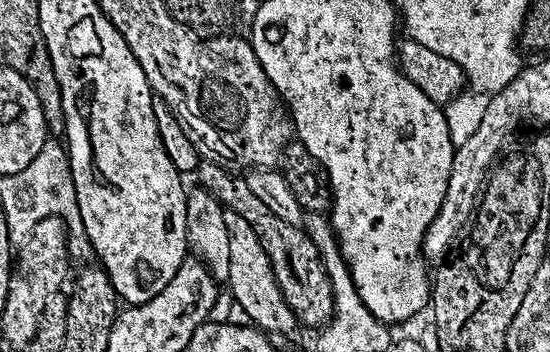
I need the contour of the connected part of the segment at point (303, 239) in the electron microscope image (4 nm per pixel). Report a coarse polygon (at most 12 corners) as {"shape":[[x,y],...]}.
{"shape":[[244,176],[201,184],[256,231],[295,322],[325,326],[334,292],[323,250],[264,207]]}

